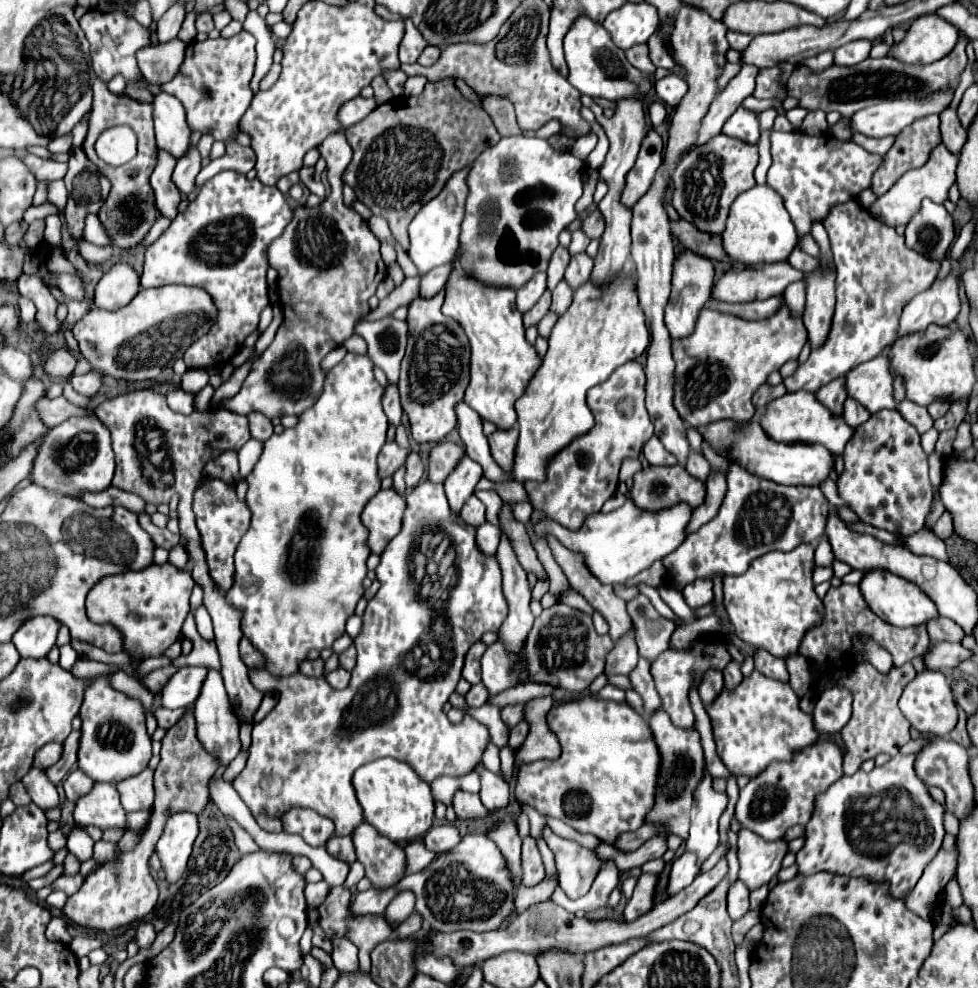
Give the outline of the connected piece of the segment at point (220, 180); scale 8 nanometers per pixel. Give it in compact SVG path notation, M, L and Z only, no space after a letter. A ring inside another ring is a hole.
M219 172L215 174L197 194L197 200L189 202L187 210L179 214L171 226L161 234L161 238L147 248L145 252L145 270L141 276L143 288L163 286L163 284L185 284L185 286L199 286L211 292L219 316L213 324L211 332L191 344L187 348L183 360L187 368L209 368L209 366L223 366L229 362L241 348L245 338L257 330L259 314L269 304L267 296L267 248L269 244L279 238L289 224L293 210L289 208L285 196L275 186L263 186L259 180L247 180L243 174L237 172Z

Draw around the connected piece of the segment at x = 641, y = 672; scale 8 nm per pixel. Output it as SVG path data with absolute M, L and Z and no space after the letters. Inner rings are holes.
M639 658L637 668L629 674L635 692L639 692L645 702L645 716L651 716L651 712L655 712L661 706L661 700L659 700L659 694L653 686L653 678L649 674L649 668L651 668L651 662L645 658Z

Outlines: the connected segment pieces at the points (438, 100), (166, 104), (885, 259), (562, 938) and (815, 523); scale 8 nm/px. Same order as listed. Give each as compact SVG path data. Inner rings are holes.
M451 78L439 82L427 82L421 96L401 96L387 104L377 106L367 118L349 126L345 138L353 148L353 160L343 172L343 182L353 188L355 196L375 214L389 222L395 240L403 250L409 248L407 226L423 204L433 200L445 186L445 182L459 170L471 166L479 152L491 148L501 140L491 116L465 100Z
M159 92L159 96L153 98L153 104L157 146L179 160L191 146L191 128L187 126L185 108L167 92Z
M857 200L831 208L823 226L829 234L837 268L837 306L831 336L823 348L811 350L809 360L801 364L791 378L783 380L789 392L817 392L861 362L881 354L881 350L891 344L891 336L895 336L895 324L899 324L903 304L927 290L939 272L939 264L907 248L895 228L873 218Z
M723 858L709 872L699 872L695 876L695 880L687 888L683 888L679 894L675 894L671 898L665 898L663 902L655 904L647 914L639 916L633 922L577 918L575 914L571 914L565 908L557 906L555 902L547 900L547 902L529 906L505 930L493 930L493 932L461 930L461 932L451 932L451 934L431 932L427 936L427 942L429 942L429 948L437 956L451 956L457 966L471 966L475 962L483 962L483 960L487 960L491 956L497 956L501 952L507 952L507 950L519 950L519 952L527 952L527 954L537 954L543 948L555 948L557 946L557 948L571 948L571 952L579 952L579 954L595 952L599 948L605 948L605 946L611 946L611 944L623 944L623 942L633 940L633 938L647 938L649 934L663 928L665 924L671 924L679 916L683 916L685 912L695 908L699 904L699 900L703 896L707 896L725 876L727 876L727 862Z
M739 462L729 464L727 494L717 516L663 558L669 586L683 590L697 578L713 580L717 574L743 574L753 558L773 550L793 550L799 544L819 542L829 516L829 502L819 488L781 486L759 478Z

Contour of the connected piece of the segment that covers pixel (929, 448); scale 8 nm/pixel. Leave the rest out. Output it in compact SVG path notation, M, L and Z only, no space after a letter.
M931 428L929 432L925 432L925 434L921 436L921 444L923 444L923 450L925 450L927 454L931 454L931 452L935 450L935 442L937 442L937 436L939 436L939 432L937 432L935 428Z

